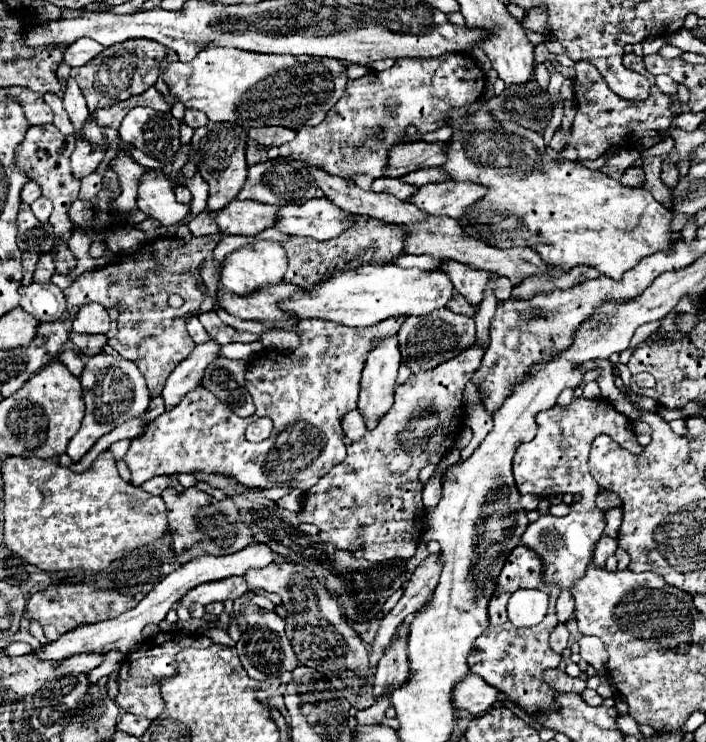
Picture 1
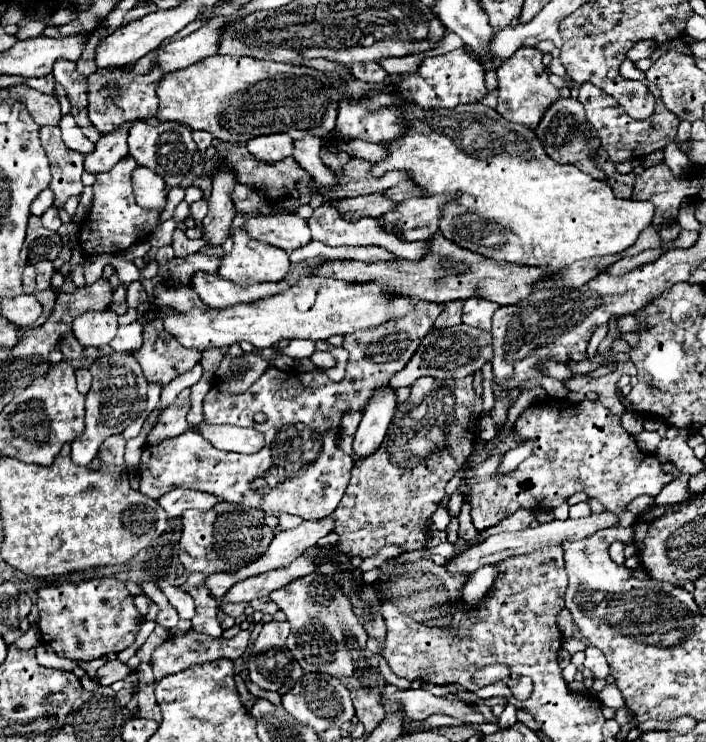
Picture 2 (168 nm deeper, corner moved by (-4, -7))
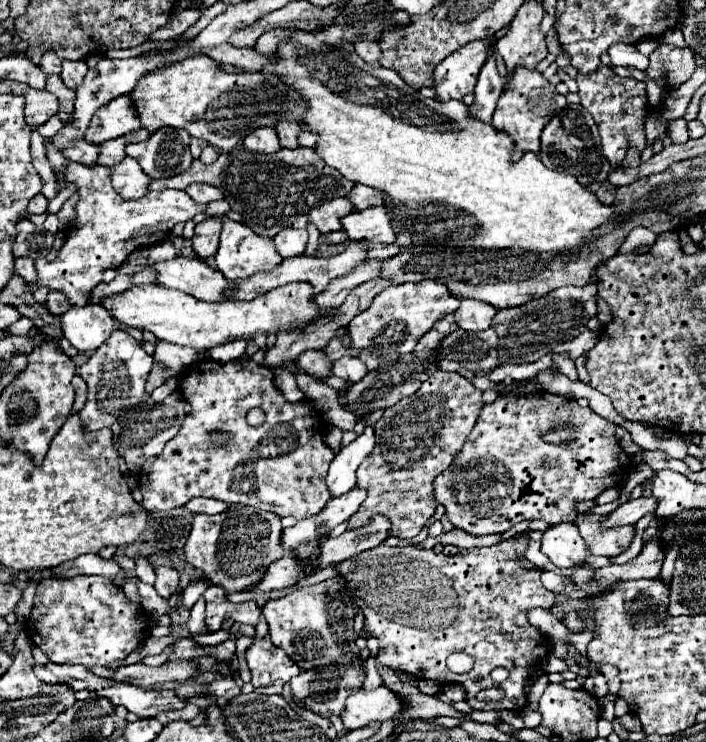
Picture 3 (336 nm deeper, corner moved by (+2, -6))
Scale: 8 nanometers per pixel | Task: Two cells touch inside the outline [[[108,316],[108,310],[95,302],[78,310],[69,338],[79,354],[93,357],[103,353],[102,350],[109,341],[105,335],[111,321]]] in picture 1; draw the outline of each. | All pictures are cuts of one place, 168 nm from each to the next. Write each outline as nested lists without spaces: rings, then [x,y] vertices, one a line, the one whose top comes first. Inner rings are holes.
[[[92,302],[82,306],[74,317],[72,332],[92,335],[106,334],[111,321],[108,316],[108,310],[99,303]]]
[[[71,332],[69,338],[71,342],[77,347],[79,354],[84,354],[88,357],[99,355],[103,353],[104,346],[109,341],[105,334],[77,334]]]

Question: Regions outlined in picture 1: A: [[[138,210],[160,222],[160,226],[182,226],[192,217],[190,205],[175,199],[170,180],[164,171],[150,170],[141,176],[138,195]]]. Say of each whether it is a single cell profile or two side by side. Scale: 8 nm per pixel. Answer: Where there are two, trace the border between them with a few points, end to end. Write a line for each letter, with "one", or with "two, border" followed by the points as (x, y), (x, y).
A: one

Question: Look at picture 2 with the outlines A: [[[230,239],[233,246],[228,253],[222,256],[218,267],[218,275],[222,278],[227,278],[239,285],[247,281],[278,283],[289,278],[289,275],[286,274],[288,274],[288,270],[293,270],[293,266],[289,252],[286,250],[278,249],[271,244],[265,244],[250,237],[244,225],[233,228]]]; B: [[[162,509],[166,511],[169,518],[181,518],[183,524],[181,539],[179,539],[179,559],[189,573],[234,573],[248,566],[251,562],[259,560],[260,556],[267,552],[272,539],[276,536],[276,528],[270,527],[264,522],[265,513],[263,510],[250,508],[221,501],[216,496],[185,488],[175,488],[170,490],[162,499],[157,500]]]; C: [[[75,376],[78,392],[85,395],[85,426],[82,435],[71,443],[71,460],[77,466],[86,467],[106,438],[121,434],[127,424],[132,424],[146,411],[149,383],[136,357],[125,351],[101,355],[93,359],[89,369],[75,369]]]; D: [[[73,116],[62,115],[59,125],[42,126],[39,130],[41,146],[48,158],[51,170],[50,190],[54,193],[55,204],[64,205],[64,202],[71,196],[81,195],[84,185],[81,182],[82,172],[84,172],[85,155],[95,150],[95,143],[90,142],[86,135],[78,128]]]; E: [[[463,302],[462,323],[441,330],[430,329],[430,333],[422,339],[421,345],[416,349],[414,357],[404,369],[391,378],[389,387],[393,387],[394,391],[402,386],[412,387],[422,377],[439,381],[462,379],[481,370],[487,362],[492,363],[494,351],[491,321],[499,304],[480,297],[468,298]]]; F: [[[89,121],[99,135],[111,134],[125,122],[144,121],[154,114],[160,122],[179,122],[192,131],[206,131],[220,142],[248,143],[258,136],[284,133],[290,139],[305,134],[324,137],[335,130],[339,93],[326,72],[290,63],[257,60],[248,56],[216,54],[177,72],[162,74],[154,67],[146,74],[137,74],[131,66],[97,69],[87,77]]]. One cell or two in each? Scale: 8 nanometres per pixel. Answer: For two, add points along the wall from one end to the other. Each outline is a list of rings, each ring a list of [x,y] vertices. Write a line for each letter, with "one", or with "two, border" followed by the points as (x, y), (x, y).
A: one
B: two, border (221, 501), (218, 501), (207, 510), (186, 509), (181, 517)
C: two, border (89, 369), (90, 386), (87, 395)
D: two, border (59, 125), (58, 128), (63, 143), (69, 149), (74, 149), (84, 155)
E: two, border (462, 323), (476, 327), (490, 331)
F: two, border (163, 74), (155, 87), (155, 94), (158, 99), (158, 107), (155, 114)

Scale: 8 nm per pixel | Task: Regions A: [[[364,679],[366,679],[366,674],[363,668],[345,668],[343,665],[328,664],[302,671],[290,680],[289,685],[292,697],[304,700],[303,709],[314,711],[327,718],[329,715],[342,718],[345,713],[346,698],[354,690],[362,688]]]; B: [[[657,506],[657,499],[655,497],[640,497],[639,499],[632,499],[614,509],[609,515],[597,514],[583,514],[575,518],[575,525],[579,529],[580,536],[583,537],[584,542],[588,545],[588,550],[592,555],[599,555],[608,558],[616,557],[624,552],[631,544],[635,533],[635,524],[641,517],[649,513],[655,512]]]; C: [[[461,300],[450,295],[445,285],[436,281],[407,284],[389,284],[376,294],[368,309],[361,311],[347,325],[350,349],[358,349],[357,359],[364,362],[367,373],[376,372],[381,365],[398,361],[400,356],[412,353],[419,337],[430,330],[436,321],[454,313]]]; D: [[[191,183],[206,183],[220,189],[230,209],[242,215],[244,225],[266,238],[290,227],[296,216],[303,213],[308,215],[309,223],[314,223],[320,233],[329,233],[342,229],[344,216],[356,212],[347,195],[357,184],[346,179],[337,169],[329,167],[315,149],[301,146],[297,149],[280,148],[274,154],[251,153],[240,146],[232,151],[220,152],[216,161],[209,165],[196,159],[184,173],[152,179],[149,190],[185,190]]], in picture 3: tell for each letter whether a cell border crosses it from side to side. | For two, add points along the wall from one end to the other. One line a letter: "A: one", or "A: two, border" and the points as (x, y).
A: one
B: two, border (603, 516), (599, 522), (603, 527), (615, 527), (625, 524), (634, 525)
C: one
D: two, border (346, 196), (338, 196), (323, 202), (314, 207), (309, 214)

